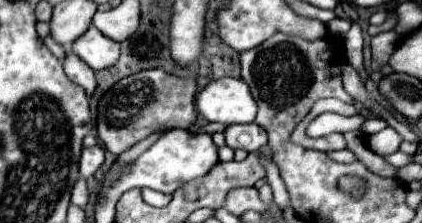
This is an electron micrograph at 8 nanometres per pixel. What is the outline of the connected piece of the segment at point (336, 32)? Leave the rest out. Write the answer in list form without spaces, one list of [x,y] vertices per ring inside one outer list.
[[[334,18],[327,24],[329,33],[335,37],[343,37],[350,29],[352,22],[346,19]]]

